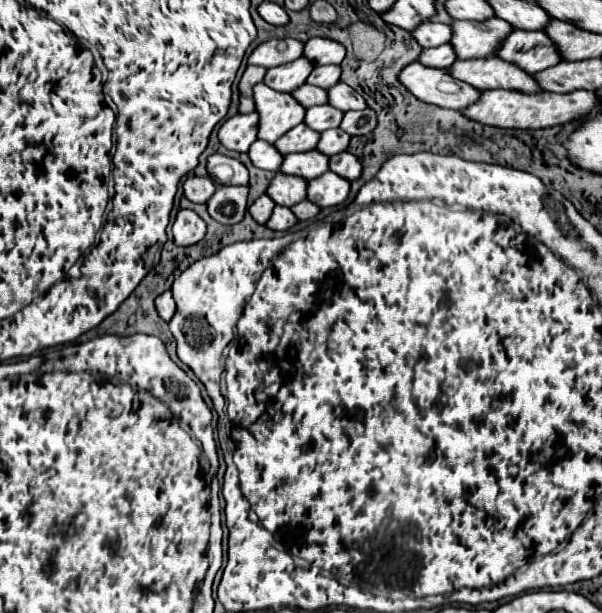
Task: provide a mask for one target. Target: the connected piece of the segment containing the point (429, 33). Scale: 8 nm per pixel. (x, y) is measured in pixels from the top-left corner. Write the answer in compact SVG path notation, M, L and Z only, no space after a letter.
M423 21L411 33L419 41L419 45L423 45L423 47L439 47L443 43L449 43L453 37L451 25L433 23L433 21Z

